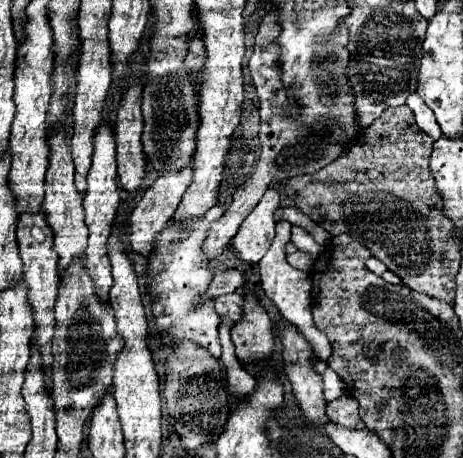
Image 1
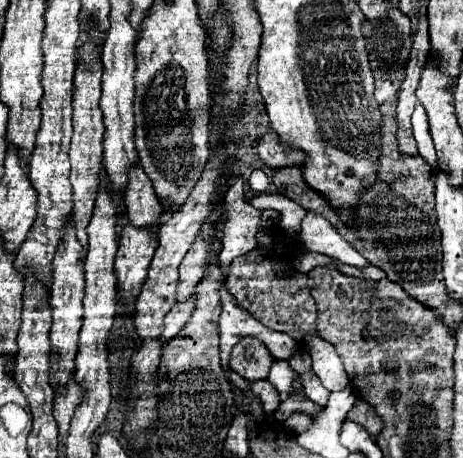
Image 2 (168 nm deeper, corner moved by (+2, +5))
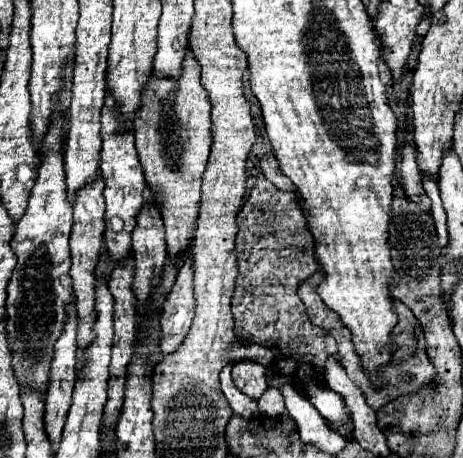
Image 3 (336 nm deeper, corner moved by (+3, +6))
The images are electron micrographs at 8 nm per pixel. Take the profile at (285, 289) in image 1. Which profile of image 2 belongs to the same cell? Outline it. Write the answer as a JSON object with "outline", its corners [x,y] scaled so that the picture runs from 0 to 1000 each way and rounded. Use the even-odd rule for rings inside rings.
{"outline":[[[670,731],[661,740],[661,762],[674,779],[674,806],[708,854],[739,854],[752,845],[756,823],[747,819],[726,762],[708,745],[691,740],[687,731]]]}

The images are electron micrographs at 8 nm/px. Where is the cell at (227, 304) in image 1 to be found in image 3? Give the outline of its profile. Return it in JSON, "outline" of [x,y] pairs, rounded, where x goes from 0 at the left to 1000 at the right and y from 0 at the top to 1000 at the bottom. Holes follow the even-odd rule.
{"outline":[[[490,795],[477,817],[477,852],[495,878],[495,886],[503,891],[508,904],[521,904],[525,913],[551,913],[559,908],[559,895],[555,895],[555,878],[542,873],[533,860],[521,860],[521,852],[512,852],[512,843],[503,838],[499,830],[499,795]]]}

